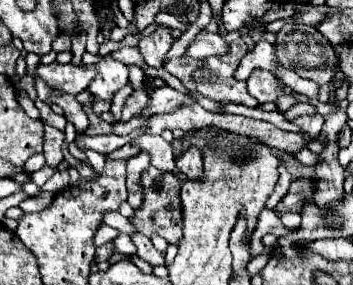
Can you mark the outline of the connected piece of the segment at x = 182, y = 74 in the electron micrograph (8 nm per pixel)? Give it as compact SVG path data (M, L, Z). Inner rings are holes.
M235 40L229 44L229 50L227 54L223 56L211 56L211 58L203 58L203 60L195 60L195 58L173 58L165 64L167 72L173 74L175 78L179 78L183 82L185 88L189 90L197 90L201 92L205 98L211 98L219 104L243 104L243 106L249 106L249 108L257 108L259 102L247 92L247 82L239 82L235 80L235 70L241 62L241 58L245 56L247 52L247 46L243 40ZM187 62L187 64L185 64Z

